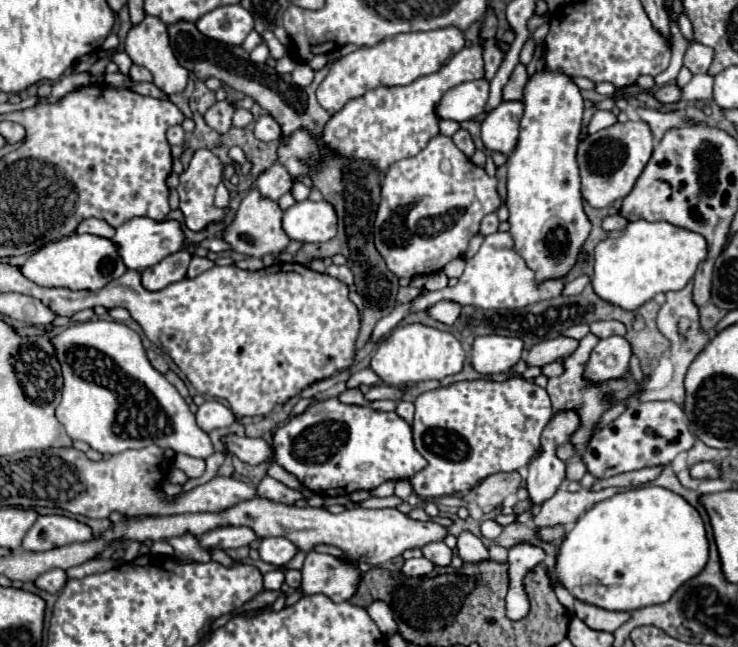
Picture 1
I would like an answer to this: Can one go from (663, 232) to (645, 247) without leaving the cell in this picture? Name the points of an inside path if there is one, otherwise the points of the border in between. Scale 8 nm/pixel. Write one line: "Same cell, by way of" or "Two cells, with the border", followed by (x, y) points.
Same cell, by way of (653, 237)

